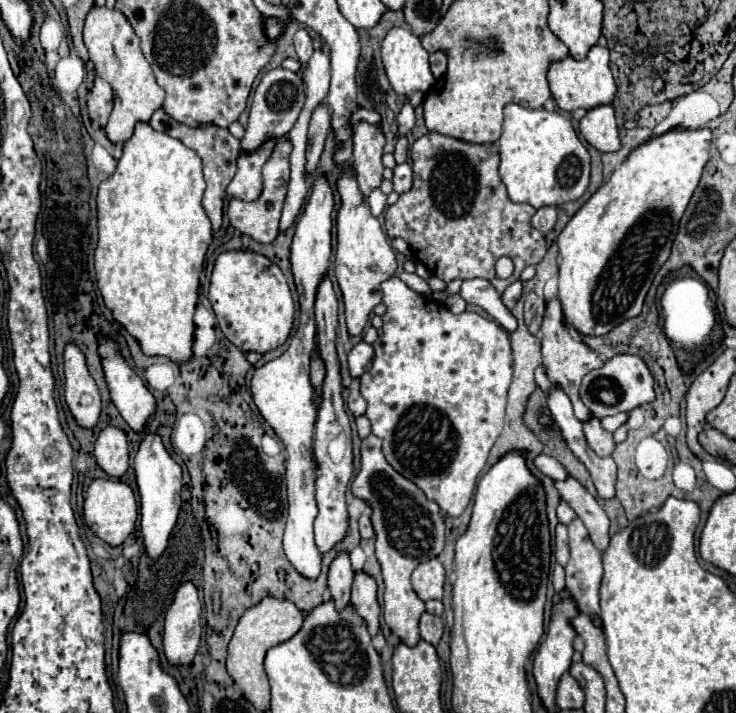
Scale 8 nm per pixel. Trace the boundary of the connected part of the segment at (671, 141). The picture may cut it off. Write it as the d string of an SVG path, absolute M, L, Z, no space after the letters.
M708 128L666 132L658 138L652 138L650 142L638 146L622 162L622 166L612 172L610 180L600 186L566 224L558 236L558 298L562 302L564 322L568 326L576 328L580 334L590 336L594 330L612 330L624 320L642 312L644 296L652 284L654 274L670 256L670 246L678 232L678 222L710 158L710 142L712 132Z

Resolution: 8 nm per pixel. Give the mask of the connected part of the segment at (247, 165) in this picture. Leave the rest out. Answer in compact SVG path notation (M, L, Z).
M268 140L254 154L240 154L238 172L226 188L226 194L230 198L252 202L260 196L260 192L262 192L262 166L270 156L272 146L274 146L274 140Z

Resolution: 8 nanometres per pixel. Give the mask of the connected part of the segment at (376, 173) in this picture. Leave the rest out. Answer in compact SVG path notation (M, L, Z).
M358 122L352 132L352 166L354 176L360 186L364 198L382 184L382 150L384 150L384 134L380 126Z

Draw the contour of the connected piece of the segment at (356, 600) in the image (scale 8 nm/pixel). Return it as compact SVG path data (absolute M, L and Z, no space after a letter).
M356 574L354 576L354 586L352 586L352 608L364 618L368 624L370 636L376 636L380 630L380 608L376 600L376 582L368 574Z

